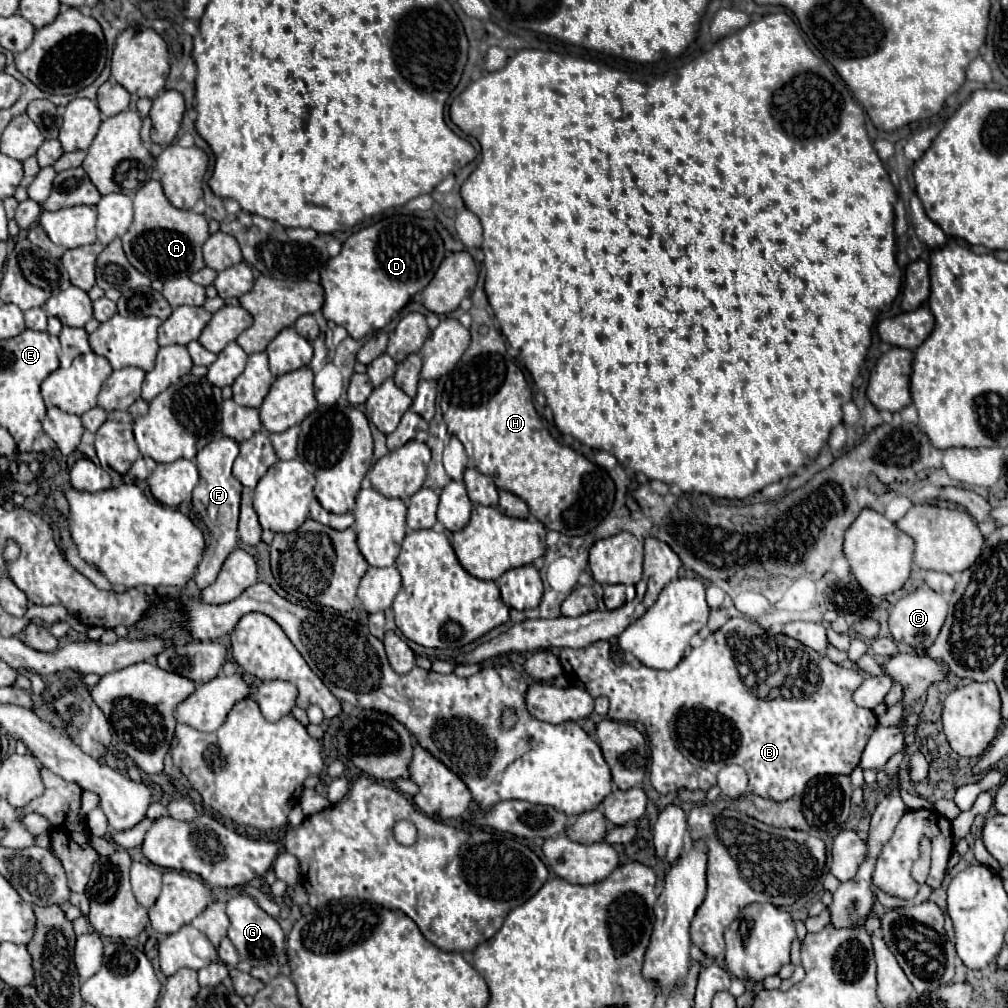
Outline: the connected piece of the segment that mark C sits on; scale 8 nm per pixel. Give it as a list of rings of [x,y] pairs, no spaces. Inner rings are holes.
[[[921,587],[915,593],[897,601],[895,609],[891,609],[891,613],[889,613],[889,629],[895,637],[895,641],[911,645],[913,649],[929,649],[933,645],[933,641],[937,639],[937,635],[945,623],[945,617],[947,617],[945,597],[935,593],[929,587]]]

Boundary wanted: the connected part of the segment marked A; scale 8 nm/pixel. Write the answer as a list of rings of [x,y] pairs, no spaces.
[[[147,181],[133,199],[135,219],[123,235],[123,249],[129,263],[149,279],[167,281],[173,277],[189,277],[205,267],[201,247],[209,237],[207,219],[195,211],[177,209],[169,203],[159,181]]]

